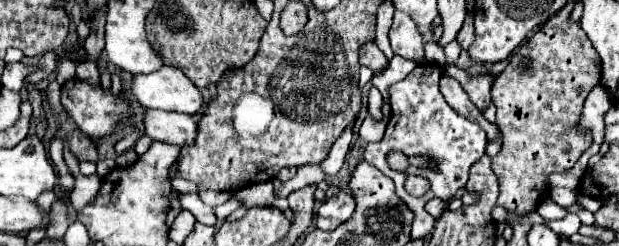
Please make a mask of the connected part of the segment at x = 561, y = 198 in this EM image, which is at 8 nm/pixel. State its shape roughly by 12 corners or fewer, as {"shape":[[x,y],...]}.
{"shape":[[555,188],[549,196],[559,206],[571,206],[577,196],[571,188]]}

